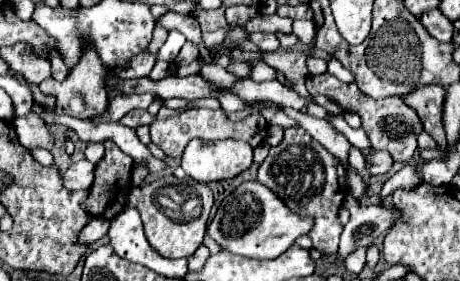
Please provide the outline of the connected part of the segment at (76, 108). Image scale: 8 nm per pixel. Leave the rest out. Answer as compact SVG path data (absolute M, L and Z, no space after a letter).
M85 53L83 59L73 67L73 71L69 71L69 75L65 77L65 81L43 81L39 85L39 89L45 95L53 95L55 97L55 107L49 109L45 105L41 105L41 109L45 113L53 113L53 115L71 115L77 119L89 119L93 115L99 115L107 109L107 91L105 91L105 75L107 69L103 67L103 63L97 59L95 53Z

